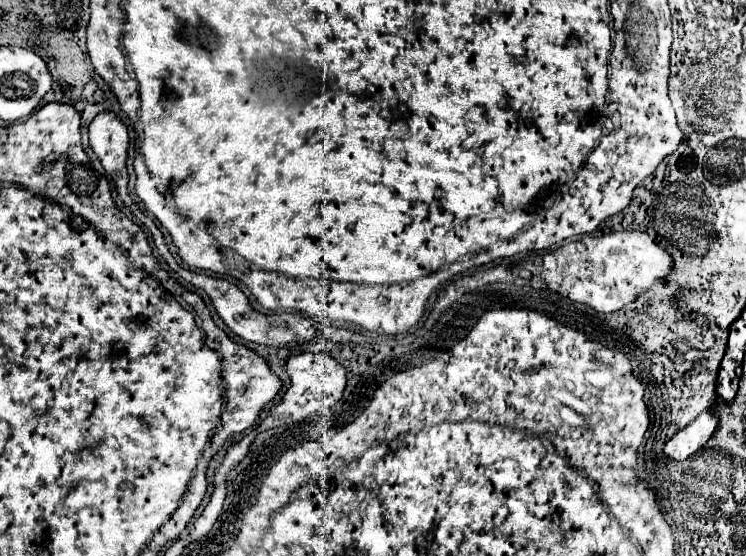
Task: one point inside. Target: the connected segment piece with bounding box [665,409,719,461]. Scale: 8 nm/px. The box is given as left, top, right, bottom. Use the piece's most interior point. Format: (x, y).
(684, 443)

